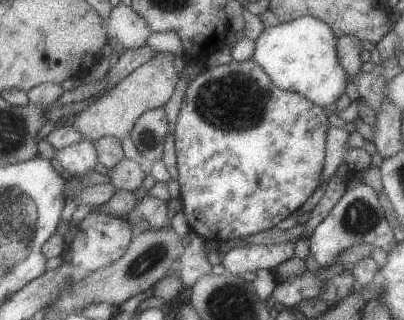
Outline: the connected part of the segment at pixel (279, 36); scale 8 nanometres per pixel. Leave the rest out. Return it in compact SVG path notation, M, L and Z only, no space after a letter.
M300 17L271 28L264 28L254 40L252 62L277 88L296 93L312 104L333 109L336 99L344 92L347 76L338 64L336 37L325 22L312 17Z

